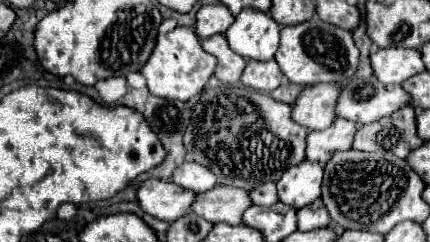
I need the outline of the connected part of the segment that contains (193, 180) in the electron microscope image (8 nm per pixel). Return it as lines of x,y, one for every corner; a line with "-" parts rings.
182,163
172,173
172,183
180,185
184,189
190,189
194,193
204,193
216,185
216,177
212,177
212,173
208,173
208,169
204,169
204,165

